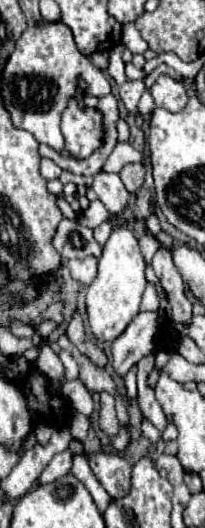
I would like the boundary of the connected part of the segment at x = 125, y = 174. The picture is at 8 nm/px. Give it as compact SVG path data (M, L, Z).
M126 164L120 170L120 178L122 178L122 182L130 194L134 194L142 188L144 176L146 176L146 166L142 166L142 164Z

